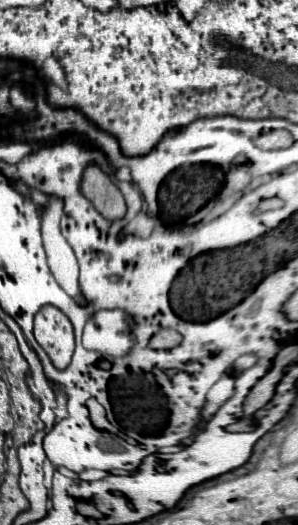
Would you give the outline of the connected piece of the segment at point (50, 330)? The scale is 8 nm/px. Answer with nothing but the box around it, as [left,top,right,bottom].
[34,306,74,368]

